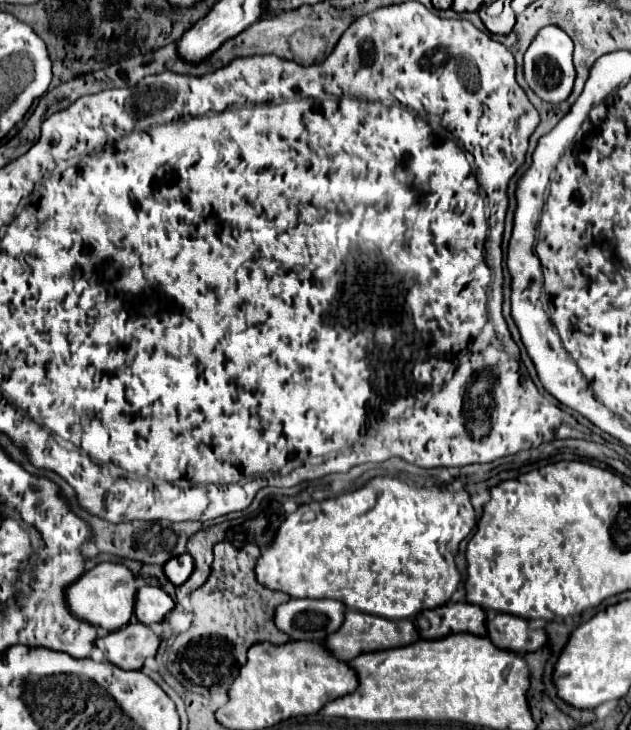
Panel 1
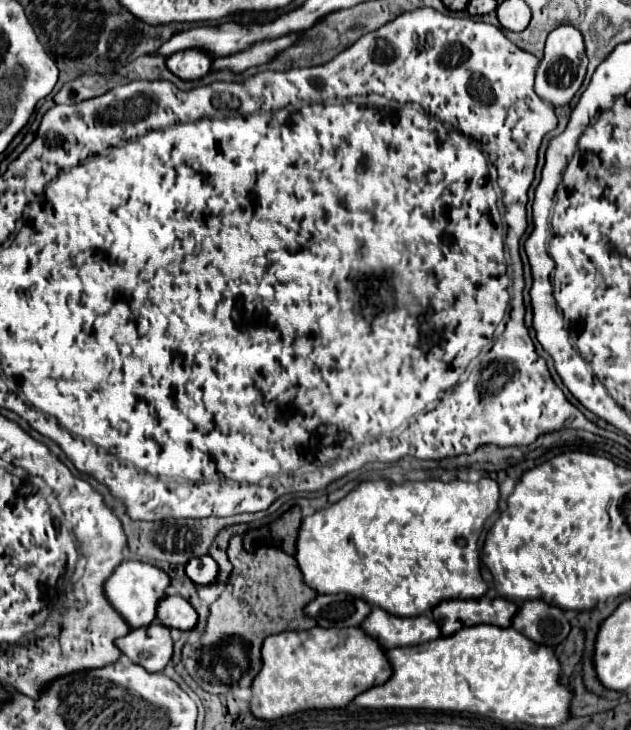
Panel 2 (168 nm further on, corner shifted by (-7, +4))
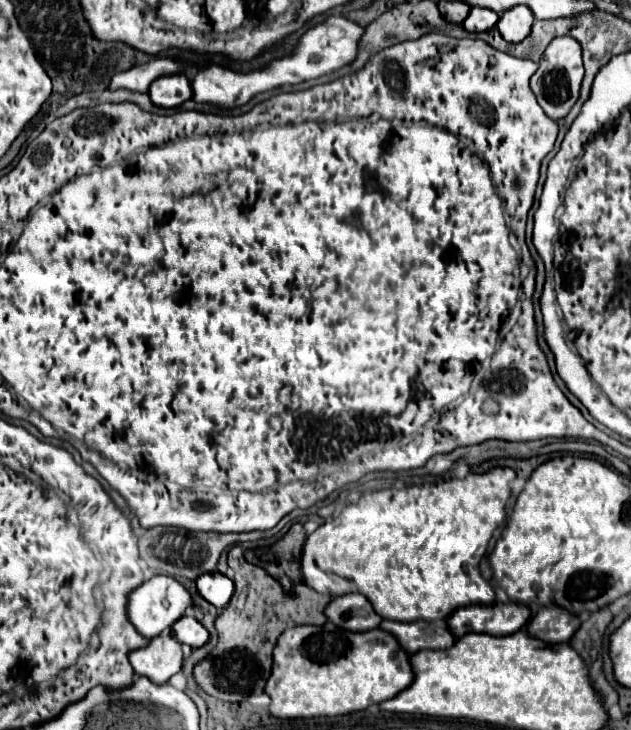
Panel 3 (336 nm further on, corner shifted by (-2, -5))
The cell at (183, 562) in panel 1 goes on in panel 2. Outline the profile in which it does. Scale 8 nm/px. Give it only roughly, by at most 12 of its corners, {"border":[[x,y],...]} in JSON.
{"border":[[206,555],[186,565],[196,585],[210,585],[218,577],[218,563]]}

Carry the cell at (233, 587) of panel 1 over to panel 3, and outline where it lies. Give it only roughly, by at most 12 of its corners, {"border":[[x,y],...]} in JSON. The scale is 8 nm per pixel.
{"border":[[231,546],[235,592],[197,686],[223,702],[261,694],[279,634],[325,624],[325,594],[285,592]]}

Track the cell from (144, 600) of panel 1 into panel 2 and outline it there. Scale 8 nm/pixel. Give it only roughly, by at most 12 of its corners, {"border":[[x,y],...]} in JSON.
{"border":[[168,595],[158,605],[158,621],[190,631],[198,613],[186,599]]}

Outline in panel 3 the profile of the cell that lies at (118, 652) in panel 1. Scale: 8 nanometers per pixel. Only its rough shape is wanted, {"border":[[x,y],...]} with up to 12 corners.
{"border":[[171,632],[129,652],[135,674],[165,684],[181,670],[181,644]]}

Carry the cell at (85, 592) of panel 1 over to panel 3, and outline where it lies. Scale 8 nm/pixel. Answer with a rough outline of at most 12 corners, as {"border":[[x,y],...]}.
{"border":[[153,576],[129,594],[129,622],[149,640],[189,606],[175,578]]}

